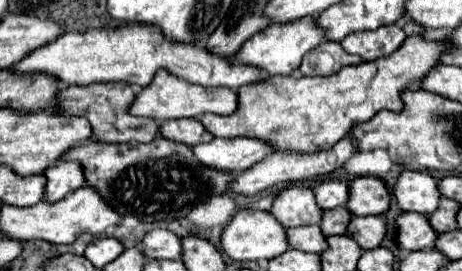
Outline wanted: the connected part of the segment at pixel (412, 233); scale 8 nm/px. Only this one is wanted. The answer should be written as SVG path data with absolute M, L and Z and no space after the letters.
M401 213L397 217L397 245L401 247L433 247L435 231L419 213Z

